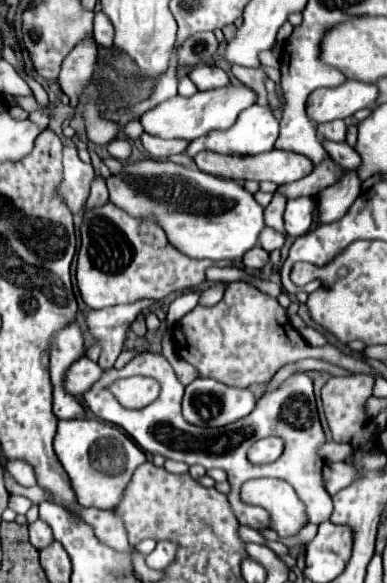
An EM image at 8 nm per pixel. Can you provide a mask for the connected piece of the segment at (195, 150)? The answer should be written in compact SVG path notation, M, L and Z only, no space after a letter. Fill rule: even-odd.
M255 104L253 108L247 108L245 112L239 114L237 122L225 130L225 132L209 132L207 136L201 136L193 142L189 142L185 154L189 158L195 158L199 152L203 150L213 150L213 152L219 152L219 154L261 154L261 152L269 152L275 148L275 142L277 142L277 136L279 136L279 120L275 118L273 110L269 106L259 106Z

